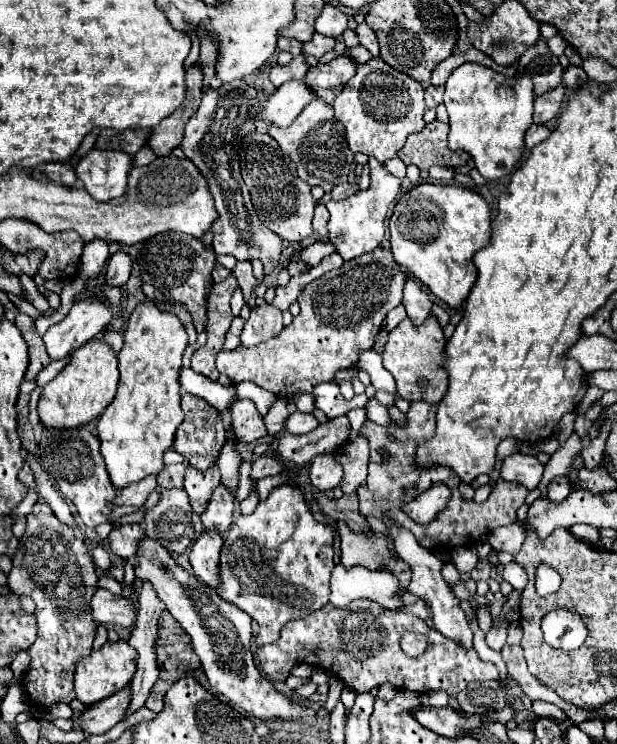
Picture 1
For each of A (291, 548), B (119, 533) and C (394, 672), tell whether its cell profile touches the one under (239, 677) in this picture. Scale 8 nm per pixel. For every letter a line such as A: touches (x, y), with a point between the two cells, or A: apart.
A: touches (233, 604)
B: touches (136, 546)
C: touches (263, 673)

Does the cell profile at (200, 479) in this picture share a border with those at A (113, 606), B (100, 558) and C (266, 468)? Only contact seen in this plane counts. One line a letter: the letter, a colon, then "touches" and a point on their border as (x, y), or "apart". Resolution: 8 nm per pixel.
A: apart
B: apart
C: apart

